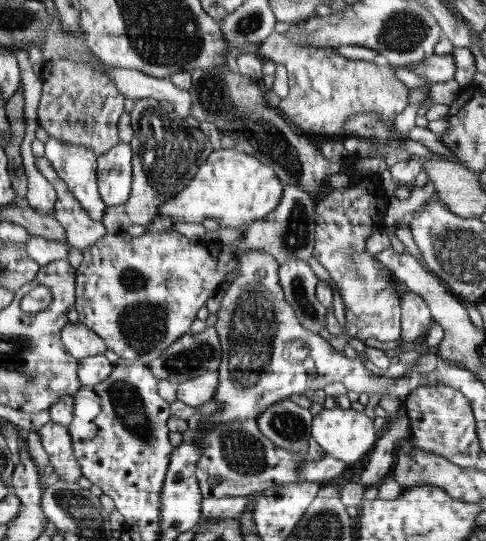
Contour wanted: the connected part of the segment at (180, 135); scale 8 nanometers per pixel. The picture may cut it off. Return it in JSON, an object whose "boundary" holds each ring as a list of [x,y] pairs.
{"boundary":[[[158,99],[137,100],[130,116],[134,131],[133,139],[129,142],[133,150],[131,193],[124,204],[109,206],[105,210],[101,222],[107,234],[120,234],[132,224],[148,226],[158,216],[157,208],[161,208],[164,201],[178,196],[190,184],[192,177],[199,172],[199,166],[213,151],[204,132],[200,132],[198,127],[192,128],[186,120],[178,120],[176,124],[176,114],[166,112],[158,104]]]}

